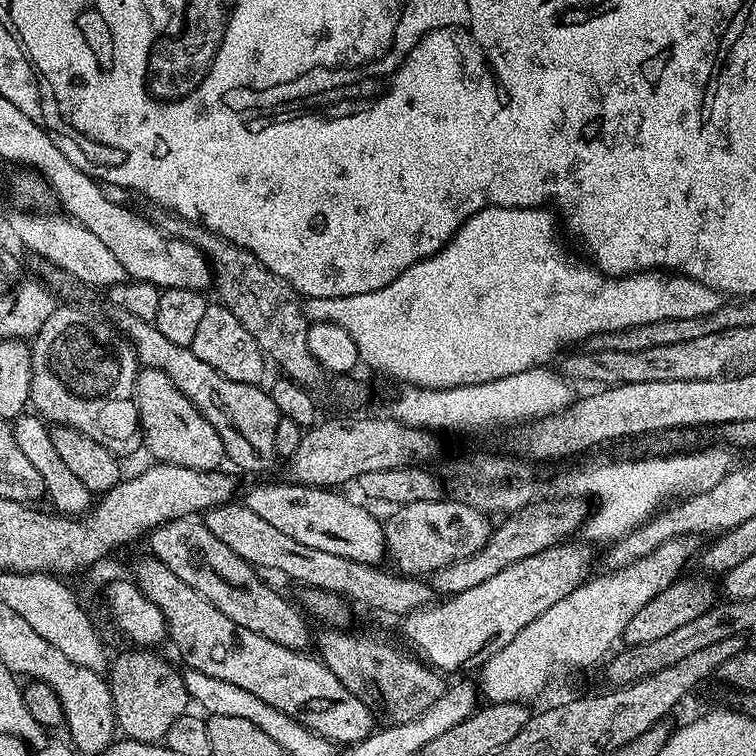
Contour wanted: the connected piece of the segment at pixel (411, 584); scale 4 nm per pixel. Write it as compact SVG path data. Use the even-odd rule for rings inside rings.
M229 502L220 504L216 508L210 508L203 513L202 519L210 530L210 534L214 534L214 538L219 538L221 542L226 542L226 546L230 546L230 550L234 550L234 554L238 554L238 558L242 558L247 564L260 570L269 568L272 572L281 572L282 575L297 580L304 588L317 588L323 592L333 592L336 596L345 597L349 601L357 600L358 603L365 604L368 608L389 612L390 615L397 616L397 618L403 618L409 612L415 612L417 608L427 608L429 604L433 603L432 585L423 579L395 574L391 571L389 571L390 573L383 572L383 567L374 564L354 562L350 558L330 554L327 550L314 550L314 546L302 546L302 542L294 542L294 538L282 534L271 522L266 522L259 514L254 514L254 510L250 510L247 503L236 503Z

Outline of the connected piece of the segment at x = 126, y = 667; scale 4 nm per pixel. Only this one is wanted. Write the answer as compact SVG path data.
M132 650L136 652L124 652L120 657L113 659L110 664L110 687L112 690L112 706L116 713L116 727L127 739L137 740L138 742L146 742L147 744L159 744L165 739L170 726L174 726L174 722L182 715L185 715L189 711L188 704L190 705L190 697L187 692L187 688L184 685L181 673L177 670L174 665L167 664L162 657L159 656L159 651L156 650Z

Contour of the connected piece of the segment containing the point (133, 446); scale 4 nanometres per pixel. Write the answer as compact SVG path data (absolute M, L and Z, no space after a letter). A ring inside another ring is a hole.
M58 306L54 314L46 318L46 326L42 326L30 347L32 373L28 398L35 415L43 418L49 425L73 428L86 434L86 438L94 438L94 442L106 446L118 458L141 451L140 415L136 409L136 351L111 319L104 317L103 320L84 308Z

